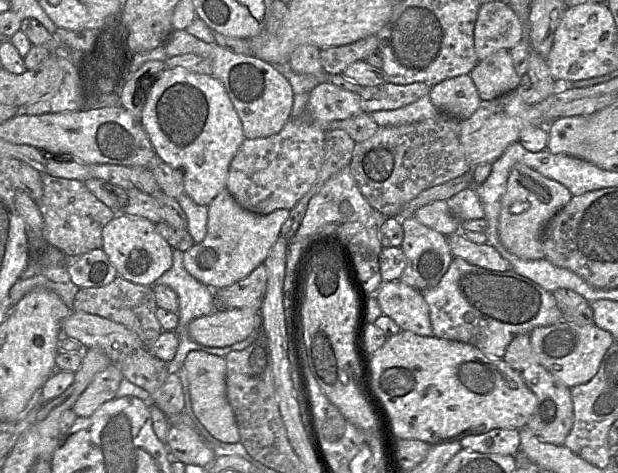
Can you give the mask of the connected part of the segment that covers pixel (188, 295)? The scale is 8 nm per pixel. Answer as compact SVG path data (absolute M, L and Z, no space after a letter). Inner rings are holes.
M173 249L173 262L171 268L167 270L164 274L162 274L154 283L154 285L163 284L169 286L171 289L175 291L175 293L178 296L177 315L179 317L179 322L178 326L176 327L176 330L174 331L178 336L179 343L173 360L168 364L171 364L173 368L181 367L184 363L187 354L193 350L200 350L213 355L225 357L231 351L241 351L249 347L259 337L259 332L253 332L245 340L225 347L203 346L190 338L188 333L188 327L191 321L202 316L210 315L218 308L216 308L215 304L214 290L211 289L209 286L206 286L205 284L199 282L187 272L183 264L183 257L184 252Z

